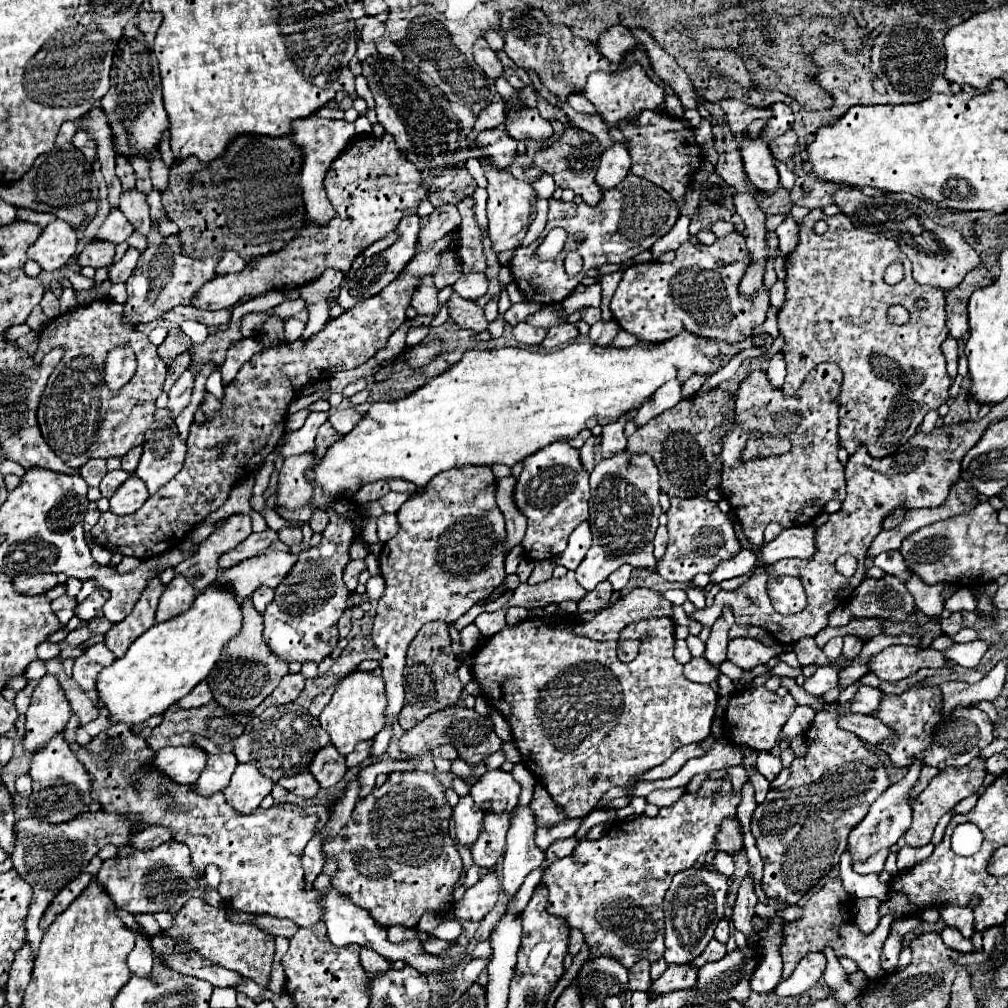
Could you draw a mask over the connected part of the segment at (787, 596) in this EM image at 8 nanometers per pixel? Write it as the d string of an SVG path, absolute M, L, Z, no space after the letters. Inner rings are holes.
M777 576L769 580L769 598L779 614L797 614L805 608L805 592L797 578Z

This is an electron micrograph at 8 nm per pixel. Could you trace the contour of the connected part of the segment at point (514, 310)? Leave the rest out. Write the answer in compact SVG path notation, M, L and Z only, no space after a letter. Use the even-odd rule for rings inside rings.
M519 302L519 304L511 304L511 308L505 312L505 320L515 326L517 322L525 322L533 312L537 312L541 308L541 304L531 304L531 302Z

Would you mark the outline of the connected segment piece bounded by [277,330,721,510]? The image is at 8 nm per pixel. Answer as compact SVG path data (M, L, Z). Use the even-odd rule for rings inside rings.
M687 330L651 348L629 350L619 350L615 346L603 348L585 342L575 342L561 350L545 354L511 346L493 350L467 350L457 364L449 366L445 372L431 378L427 384L413 390L409 396L393 402L373 402L363 414L363 418L357 422L357 426L349 434L333 442L319 462L313 452L285 458L283 468L279 472L277 510L297 510L311 504L315 488L321 488L323 496L329 498L351 498L363 484L375 480L401 478L413 482L417 488L423 488L431 478L451 468L493 464L515 466L543 446L553 442L569 442L583 428L593 428L595 424L603 426L601 452L603 458L607 458L619 450L625 450L625 424L635 418L635 410L659 386L673 378L685 382L691 374L715 374L719 368L721 364L717 342L695 336ZM307 470L315 472L315 480L307 478Z

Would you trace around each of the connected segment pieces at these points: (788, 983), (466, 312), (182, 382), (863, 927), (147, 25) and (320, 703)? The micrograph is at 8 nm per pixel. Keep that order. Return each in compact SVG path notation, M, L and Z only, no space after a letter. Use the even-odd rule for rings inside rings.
M809 952L793 970L793 974L785 980L781 980L775 988L779 996L797 996L807 992L811 986L817 984L817 980L823 976L825 970L825 956L821 952Z
M451 294L449 298L449 316L463 330L471 330L471 332L483 332L487 330L487 324L489 324L483 314L483 308L477 302L465 300L457 294Z
M187 368L179 380L173 384L173 388L169 390L169 402L167 402L167 408L171 410L171 418L175 418L191 400L191 390L193 390L193 380L195 380L195 374L191 368Z
M877 898L855 900L853 922L863 934L871 934L877 928L877 924L879 924L879 914L877 914L879 904L881 904L881 900L877 900Z
M139 10L137 14L137 28L143 32L143 34L155 34L157 28L161 26L161 12L145 12L145 10Z
M333 684L333 686L329 686L323 694L319 694L319 696L315 696L313 698L313 702L311 702L311 706L309 706L309 712L317 718L319 716L319 712L323 710L323 706L331 700L331 696L333 696L333 692L335 692L335 688L337 688L337 684Z

